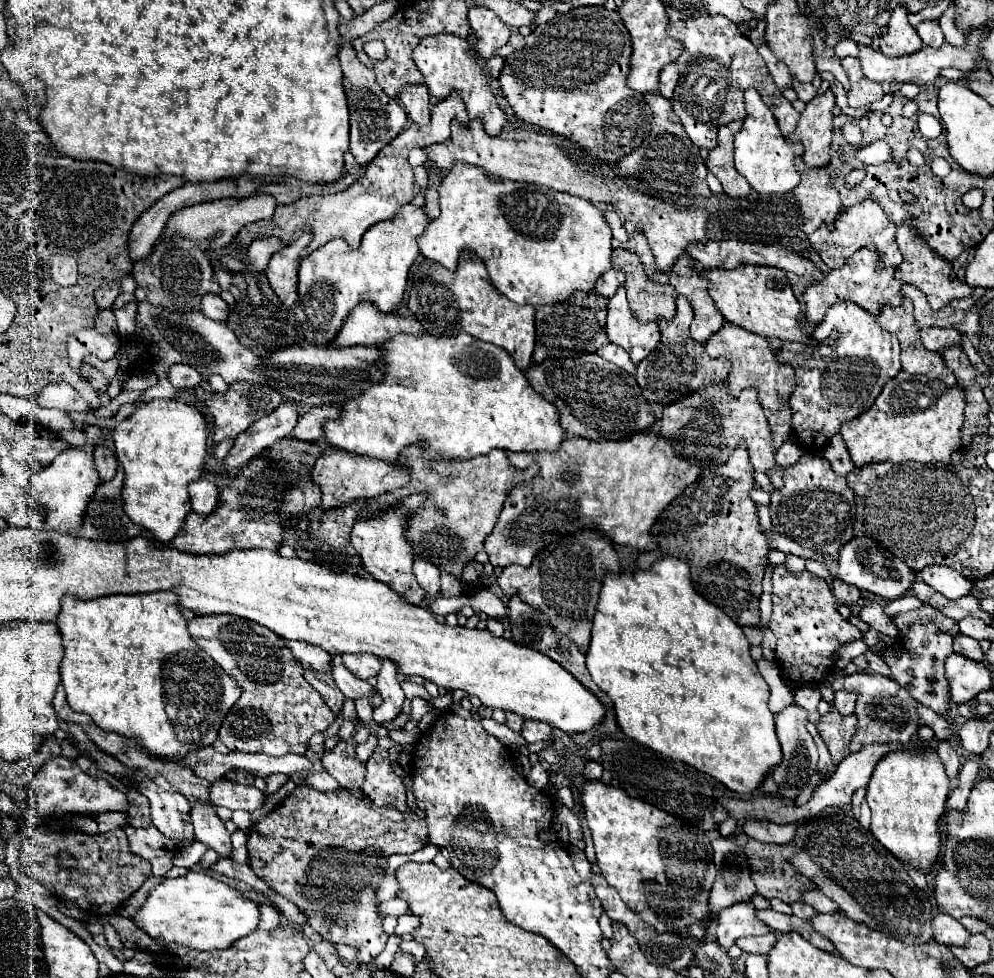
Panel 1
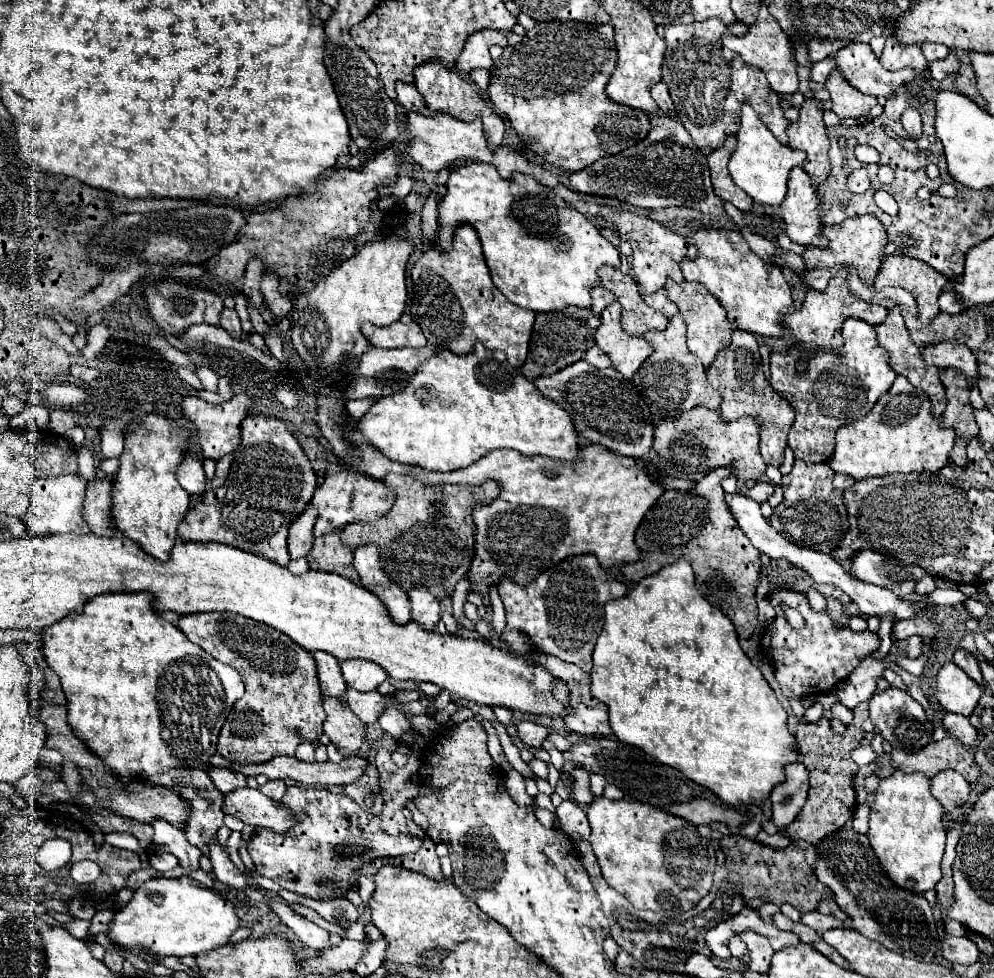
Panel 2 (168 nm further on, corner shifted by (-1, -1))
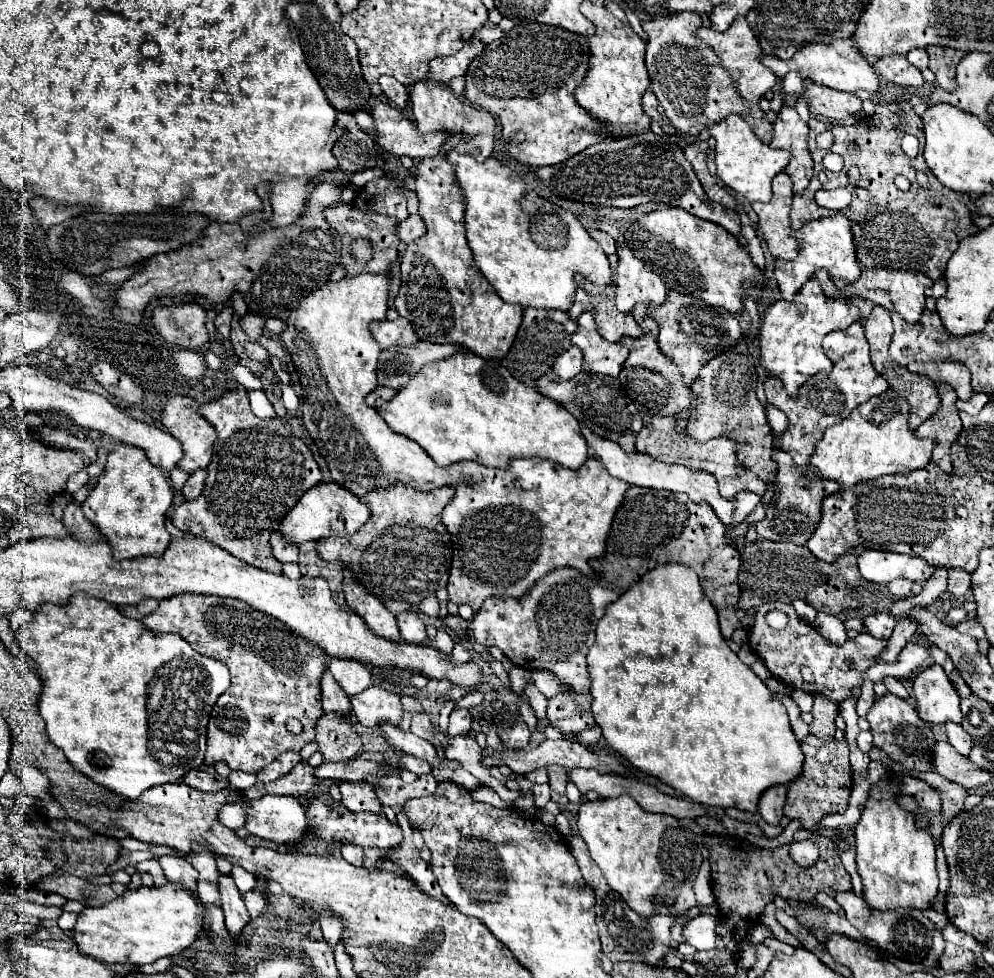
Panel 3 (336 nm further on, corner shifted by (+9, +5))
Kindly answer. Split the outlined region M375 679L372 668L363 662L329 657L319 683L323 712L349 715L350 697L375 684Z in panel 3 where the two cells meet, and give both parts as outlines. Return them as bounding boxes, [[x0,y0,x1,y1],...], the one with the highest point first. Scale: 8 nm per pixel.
[[327,657,376,697],[319,670,351,715]]

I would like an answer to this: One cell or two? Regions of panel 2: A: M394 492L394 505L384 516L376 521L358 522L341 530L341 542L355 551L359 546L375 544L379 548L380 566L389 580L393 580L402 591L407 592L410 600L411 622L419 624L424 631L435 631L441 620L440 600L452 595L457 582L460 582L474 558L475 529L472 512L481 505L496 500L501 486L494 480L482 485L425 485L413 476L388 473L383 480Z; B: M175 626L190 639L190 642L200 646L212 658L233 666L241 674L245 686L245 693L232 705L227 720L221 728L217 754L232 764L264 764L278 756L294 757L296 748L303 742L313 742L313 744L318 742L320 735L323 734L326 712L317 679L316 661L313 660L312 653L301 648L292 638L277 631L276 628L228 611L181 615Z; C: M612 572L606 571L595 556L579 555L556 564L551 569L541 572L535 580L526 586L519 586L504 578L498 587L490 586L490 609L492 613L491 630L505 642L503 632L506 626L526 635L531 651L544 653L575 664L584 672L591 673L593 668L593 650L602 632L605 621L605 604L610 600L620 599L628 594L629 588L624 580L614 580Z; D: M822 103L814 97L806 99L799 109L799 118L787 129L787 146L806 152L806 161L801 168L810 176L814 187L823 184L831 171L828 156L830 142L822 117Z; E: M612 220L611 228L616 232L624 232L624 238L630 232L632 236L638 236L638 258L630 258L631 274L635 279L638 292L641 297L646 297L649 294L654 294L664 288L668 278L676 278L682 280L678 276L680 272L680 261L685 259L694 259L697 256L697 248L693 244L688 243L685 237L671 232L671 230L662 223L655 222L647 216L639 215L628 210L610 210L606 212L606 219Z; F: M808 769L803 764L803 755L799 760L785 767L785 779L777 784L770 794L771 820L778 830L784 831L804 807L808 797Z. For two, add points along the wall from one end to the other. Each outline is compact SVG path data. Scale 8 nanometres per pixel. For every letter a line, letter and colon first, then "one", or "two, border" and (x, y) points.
A: two, border (407, 592), (414, 587), (425, 587), (439, 601)
B: one
C: two, border (497, 587), (497, 593), (505, 609), (507, 625)
D: one
E: one
F: one

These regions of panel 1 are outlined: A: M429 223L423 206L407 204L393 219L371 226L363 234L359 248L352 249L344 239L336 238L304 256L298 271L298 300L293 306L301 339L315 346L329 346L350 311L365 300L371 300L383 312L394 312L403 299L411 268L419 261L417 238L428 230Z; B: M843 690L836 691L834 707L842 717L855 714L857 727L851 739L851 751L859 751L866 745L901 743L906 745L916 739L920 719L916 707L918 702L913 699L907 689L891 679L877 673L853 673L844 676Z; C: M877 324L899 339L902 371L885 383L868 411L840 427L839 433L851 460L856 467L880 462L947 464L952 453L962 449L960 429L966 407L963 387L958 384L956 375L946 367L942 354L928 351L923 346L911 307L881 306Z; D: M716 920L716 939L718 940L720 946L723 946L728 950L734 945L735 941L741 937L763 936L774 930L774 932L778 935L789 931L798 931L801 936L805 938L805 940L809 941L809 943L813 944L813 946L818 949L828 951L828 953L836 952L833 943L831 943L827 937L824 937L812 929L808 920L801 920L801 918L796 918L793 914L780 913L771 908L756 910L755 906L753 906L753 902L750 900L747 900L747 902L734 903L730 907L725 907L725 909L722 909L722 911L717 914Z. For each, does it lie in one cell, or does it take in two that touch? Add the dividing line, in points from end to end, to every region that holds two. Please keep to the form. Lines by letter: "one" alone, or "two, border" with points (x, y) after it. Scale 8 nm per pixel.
A: one
B: two, border (843, 690), (853, 692), (856, 695), (853, 707), (854, 713)
C: two, border (902, 370), (940, 379), (949, 386), (957, 384)
D: two, border (756, 910), (756, 915), (772, 929)

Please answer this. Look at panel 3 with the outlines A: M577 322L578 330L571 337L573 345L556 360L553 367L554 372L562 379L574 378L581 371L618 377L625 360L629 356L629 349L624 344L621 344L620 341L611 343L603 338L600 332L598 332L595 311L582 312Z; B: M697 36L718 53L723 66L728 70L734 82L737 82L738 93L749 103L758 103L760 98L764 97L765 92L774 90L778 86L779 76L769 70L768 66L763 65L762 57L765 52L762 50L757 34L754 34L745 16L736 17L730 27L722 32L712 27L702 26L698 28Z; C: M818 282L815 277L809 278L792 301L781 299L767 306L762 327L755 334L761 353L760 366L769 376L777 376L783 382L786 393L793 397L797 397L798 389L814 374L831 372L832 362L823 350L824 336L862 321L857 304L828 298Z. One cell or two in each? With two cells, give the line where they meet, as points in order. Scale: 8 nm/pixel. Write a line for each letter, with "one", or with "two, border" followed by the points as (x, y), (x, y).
A: two, border (573, 345), (582, 352), (583, 370)
B: one
C: one

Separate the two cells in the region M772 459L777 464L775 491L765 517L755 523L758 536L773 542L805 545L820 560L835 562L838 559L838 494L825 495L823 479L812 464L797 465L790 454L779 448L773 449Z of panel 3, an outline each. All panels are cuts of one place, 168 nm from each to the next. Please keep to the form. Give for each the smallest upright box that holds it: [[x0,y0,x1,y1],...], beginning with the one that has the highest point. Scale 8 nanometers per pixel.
[[755,449,825,546],[805,494,838,562]]

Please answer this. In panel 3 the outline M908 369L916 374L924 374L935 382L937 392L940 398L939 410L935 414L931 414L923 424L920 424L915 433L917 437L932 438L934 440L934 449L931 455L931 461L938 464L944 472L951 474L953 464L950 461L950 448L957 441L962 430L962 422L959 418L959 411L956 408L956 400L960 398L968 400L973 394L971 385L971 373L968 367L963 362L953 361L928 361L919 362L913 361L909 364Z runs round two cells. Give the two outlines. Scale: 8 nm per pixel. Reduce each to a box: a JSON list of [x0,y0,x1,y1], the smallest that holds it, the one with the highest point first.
[[908,361,973,400],[915,384,962,474]]

